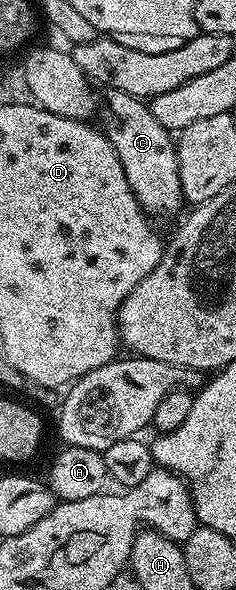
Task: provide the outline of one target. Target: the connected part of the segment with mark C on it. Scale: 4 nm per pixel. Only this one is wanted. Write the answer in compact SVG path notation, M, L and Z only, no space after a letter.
M105 88L103 94L105 94L105 100L103 96L99 124L106 138L112 142L119 154L119 162L123 166L123 172L127 174L127 182L131 186L139 206L153 218L175 215L181 207L186 207L187 201L179 178L179 158L174 137L166 128L159 126L159 118L155 118L152 107L142 97L123 94L123 90L114 88Z

